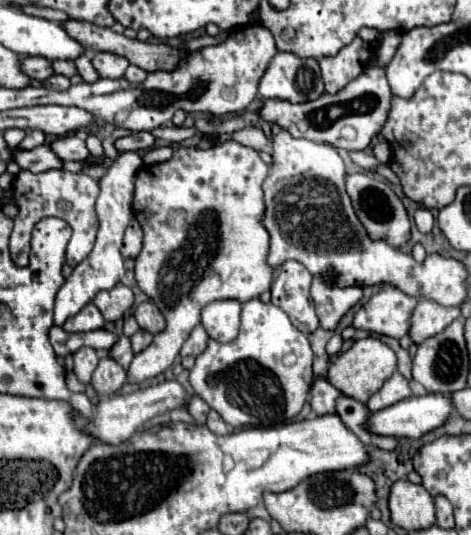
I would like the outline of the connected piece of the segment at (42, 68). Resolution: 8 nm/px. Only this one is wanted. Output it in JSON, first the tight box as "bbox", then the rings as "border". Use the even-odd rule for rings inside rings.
{"bbox":[21,57,55,81],"border":[[[23,57],[21,67],[31,79],[37,79],[37,81],[45,81],[51,75],[55,75],[55,71],[51,67],[51,61],[49,59],[41,59],[41,57]]]}

